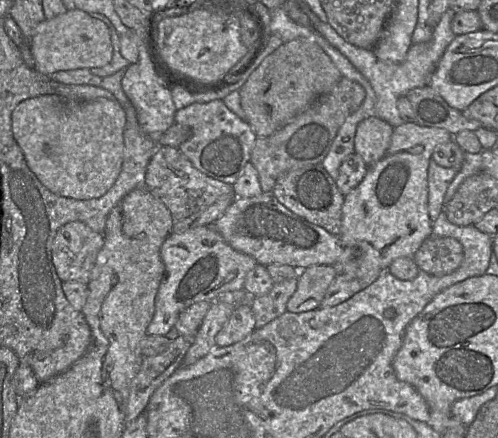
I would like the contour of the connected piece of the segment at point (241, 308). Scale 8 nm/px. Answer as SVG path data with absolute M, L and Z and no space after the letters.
M239 304L217 333L215 343L219 347L232 345L246 338L254 329L255 319L251 306Z

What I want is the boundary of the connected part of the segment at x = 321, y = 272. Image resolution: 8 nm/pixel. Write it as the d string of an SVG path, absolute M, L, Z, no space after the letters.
M312 265L298 270L296 290L286 304L287 311L301 313L318 308L336 276L332 265Z

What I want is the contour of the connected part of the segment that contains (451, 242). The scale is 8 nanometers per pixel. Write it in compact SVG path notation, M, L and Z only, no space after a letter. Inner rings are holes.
M451 237L426 238L412 257L419 270L433 276L455 271L463 260L463 247Z

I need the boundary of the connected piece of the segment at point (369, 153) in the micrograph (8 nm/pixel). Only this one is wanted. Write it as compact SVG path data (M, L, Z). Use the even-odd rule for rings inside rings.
M370 116L357 125L354 151L367 166L384 157L390 146L393 127L377 116Z

